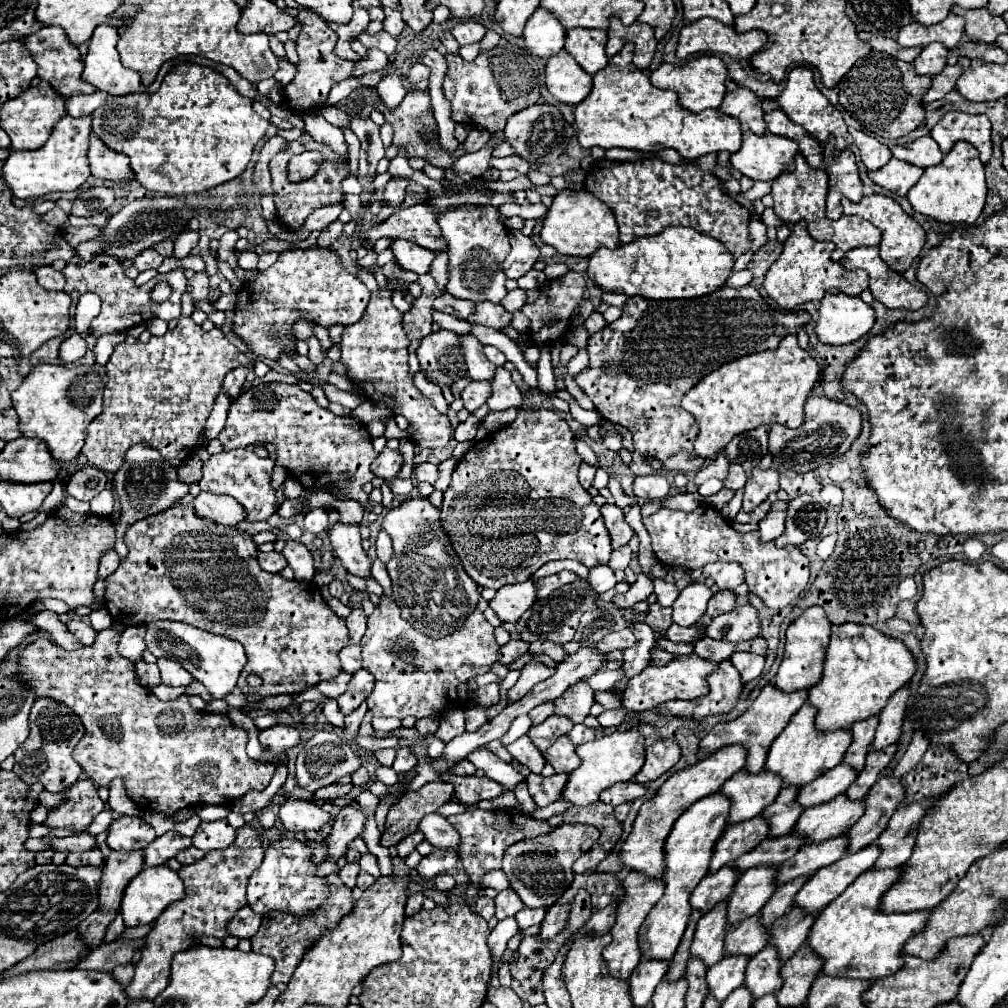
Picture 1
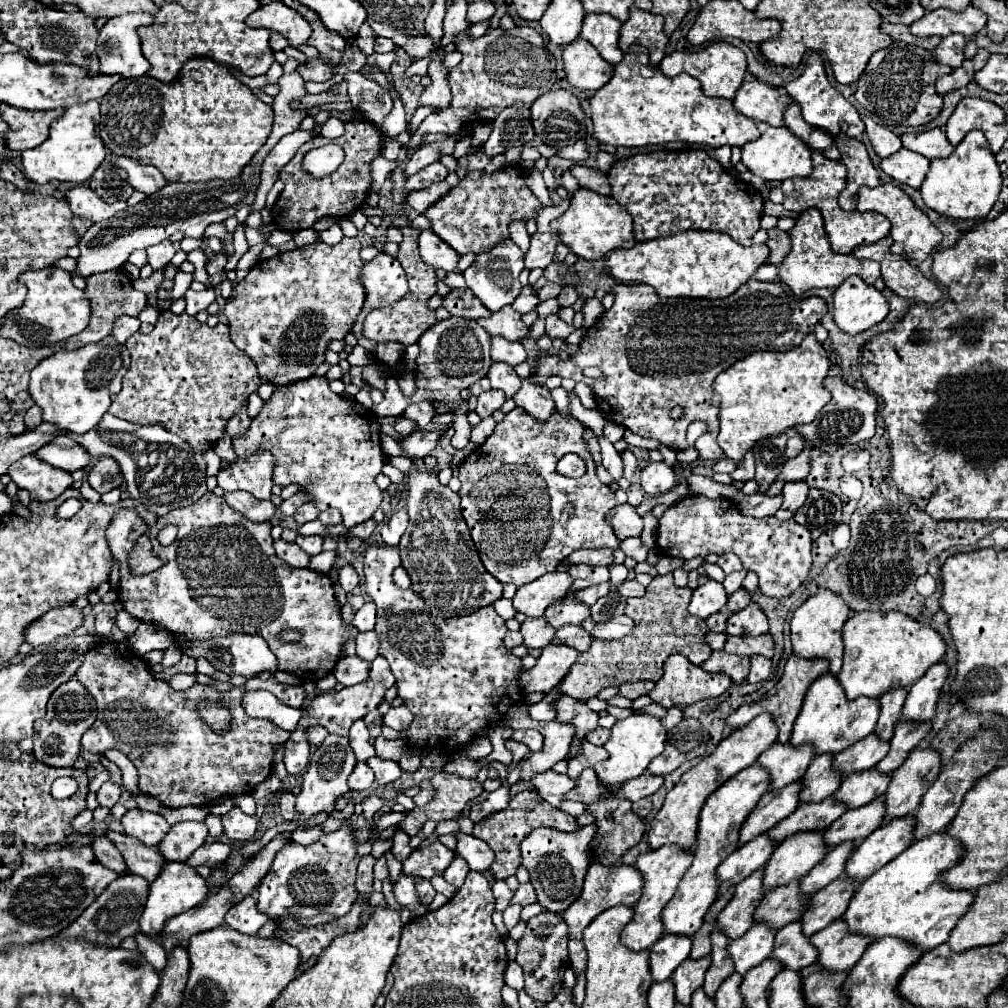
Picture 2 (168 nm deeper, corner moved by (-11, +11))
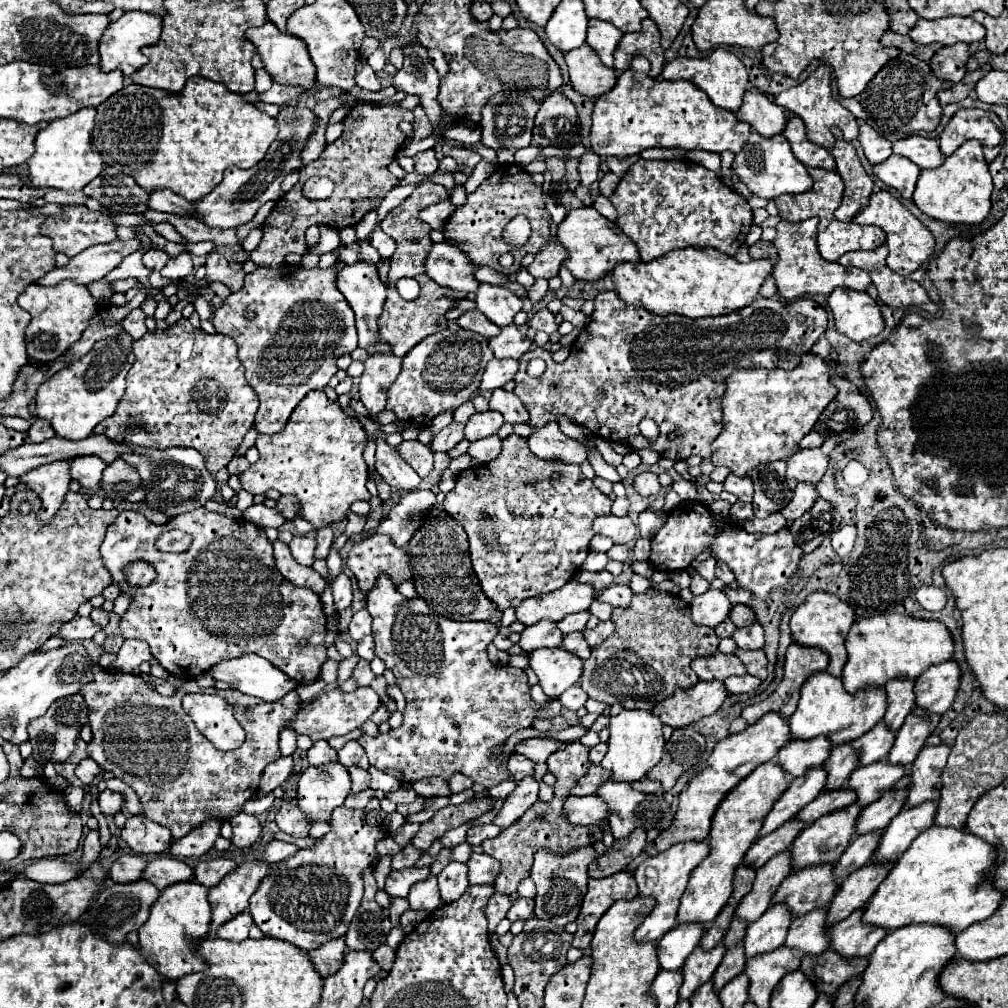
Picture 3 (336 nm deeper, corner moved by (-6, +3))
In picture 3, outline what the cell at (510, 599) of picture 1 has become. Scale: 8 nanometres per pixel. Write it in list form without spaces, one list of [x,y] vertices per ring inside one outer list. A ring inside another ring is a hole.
[[[572,579],[560,589],[524,599],[520,607],[516,607],[516,619],[524,625],[538,623],[540,619],[560,621],[560,617],[568,613],[588,609],[592,599],[594,599],[594,589],[590,585],[584,585]]]

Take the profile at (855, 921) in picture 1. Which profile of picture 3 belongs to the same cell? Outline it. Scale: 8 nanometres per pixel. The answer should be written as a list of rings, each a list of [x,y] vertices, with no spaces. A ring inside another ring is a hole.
[[[930,827],[914,839],[914,843],[906,849],[900,861],[896,861],[892,871],[886,875],[886,879],[878,885],[876,893],[864,903],[862,923],[882,927],[888,933],[912,923],[932,923],[946,927],[950,933],[960,933],[972,923],[988,919],[1002,901],[1002,893],[990,885],[990,869],[994,865],[994,859],[994,847],[986,841],[980,841],[980,837],[972,837],[968,831]]]

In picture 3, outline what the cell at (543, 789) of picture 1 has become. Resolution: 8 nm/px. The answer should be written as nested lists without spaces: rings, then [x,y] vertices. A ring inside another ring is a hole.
[[[606,781],[598,787],[596,791],[596,797],[602,799],[606,805],[608,805],[608,815],[610,815],[610,827],[614,829],[614,837],[620,839],[620,837],[626,837],[632,829],[636,827],[642,827],[642,829],[652,829],[652,827],[658,827],[658,829],[666,829],[670,823],[672,823],[672,811],[670,811],[670,805],[664,801],[664,797],[660,795],[646,795],[646,793],[640,793],[640,791],[634,791],[630,787],[630,783],[614,783],[614,781]]]

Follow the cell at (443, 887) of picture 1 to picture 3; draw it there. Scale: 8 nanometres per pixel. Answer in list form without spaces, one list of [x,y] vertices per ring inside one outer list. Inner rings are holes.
[[[450,861],[450,863],[438,873],[436,879],[438,879],[438,887],[440,887],[440,893],[442,893],[444,903],[456,901],[456,899],[466,891],[466,887],[470,885],[470,883],[468,883],[466,863],[458,863],[458,861]]]

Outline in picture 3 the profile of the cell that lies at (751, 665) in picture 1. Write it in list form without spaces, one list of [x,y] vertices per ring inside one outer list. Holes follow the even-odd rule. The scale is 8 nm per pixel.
[[[742,675],[742,677],[728,677],[724,681],[728,693],[750,693],[750,691],[756,691],[760,687],[762,681],[758,681],[754,675]]]

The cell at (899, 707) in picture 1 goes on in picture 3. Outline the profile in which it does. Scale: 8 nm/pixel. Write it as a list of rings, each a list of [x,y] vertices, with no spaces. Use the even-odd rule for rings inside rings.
[[[956,661],[932,665],[914,681],[916,707],[926,713],[942,715],[954,701],[960,683],[960,669]]]

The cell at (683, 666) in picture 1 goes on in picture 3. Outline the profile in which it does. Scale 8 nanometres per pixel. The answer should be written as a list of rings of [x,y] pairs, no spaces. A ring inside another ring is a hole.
[[[698,681],[690,689],[676,689],[674,695],[660,701],[652,713],[666,725],[686,727],[706,715],[716,713],[726,695],[728,691],[722,681]]]

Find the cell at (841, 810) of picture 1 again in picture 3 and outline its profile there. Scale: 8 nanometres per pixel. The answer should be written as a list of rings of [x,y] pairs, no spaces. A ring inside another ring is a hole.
[[[880,761],[876,765],[868,765],[868,769],[856,767],[848,779],[848,789],[858,795],[856,805],[866,807],[880,799],[888,789],[896,785],[904,777],[906,769],[898,765],[890,765],[888,761]]]

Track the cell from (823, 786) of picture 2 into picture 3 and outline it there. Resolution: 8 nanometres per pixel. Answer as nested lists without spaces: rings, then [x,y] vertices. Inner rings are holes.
[[[840,745],[840,749],[830,751],[830,757],[824,761],[822,767],[828,773],[824,791],[842,789],[846,785],[850,773],[856,769],[856,753],[852,753],[850,745]]]

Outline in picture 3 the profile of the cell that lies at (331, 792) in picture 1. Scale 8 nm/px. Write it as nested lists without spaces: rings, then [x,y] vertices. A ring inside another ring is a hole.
[[[350,767],[350,777],[352,777],[352,793],[360,793],[370,787],[370,775],[360,769],[360,767]]]

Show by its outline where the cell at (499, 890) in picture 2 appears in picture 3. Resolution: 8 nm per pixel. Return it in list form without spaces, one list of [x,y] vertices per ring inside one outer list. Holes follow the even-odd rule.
[[[494,893],[488,901],[488,907],[486,907],[486,919],[488,919],[488,931],[492,935],[496,931],[496,925],[506,917],[508,909],[510,909],[510,899],[502,893]]]

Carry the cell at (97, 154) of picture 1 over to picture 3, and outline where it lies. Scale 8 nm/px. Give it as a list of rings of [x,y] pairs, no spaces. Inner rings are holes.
[[[156,189],[148,195],[148,207],[154,211],[184,215],[184,213],[188,213],[188,205],[192,205],[192,203],[176,193],[172,193],[170,189]]]

